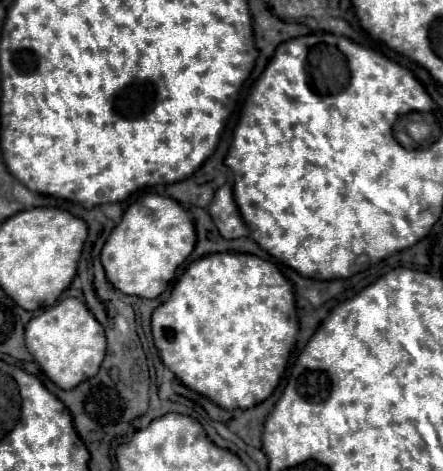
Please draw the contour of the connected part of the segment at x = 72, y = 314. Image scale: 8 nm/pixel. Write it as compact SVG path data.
M67 297L27 323L25 345L55 385L61 389L73 389L99 371L105 357L105 329L79 299Z

